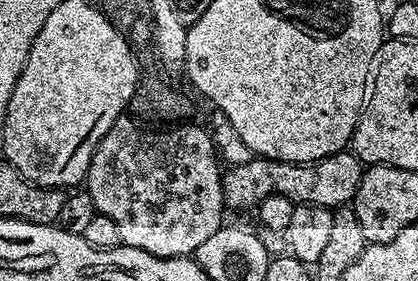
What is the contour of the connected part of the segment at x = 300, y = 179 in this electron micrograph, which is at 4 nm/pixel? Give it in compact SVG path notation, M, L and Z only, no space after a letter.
M351 150L334 153L319 163L283 163L277 159L254 157L249 163L229 166L223 172L225 208L244 211L247 207L259 208L260 203L271 195L281 195L291 203L305 203L335 209L351 204L358 193L365 164Z

